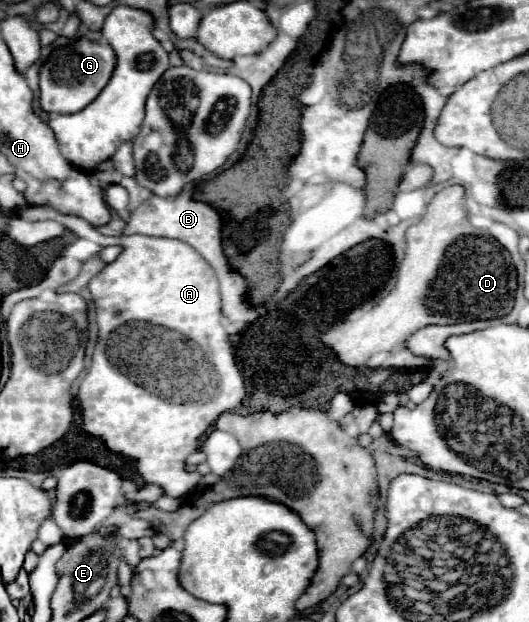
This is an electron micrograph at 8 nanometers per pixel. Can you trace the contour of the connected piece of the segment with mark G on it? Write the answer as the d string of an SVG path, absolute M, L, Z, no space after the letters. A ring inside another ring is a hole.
M83 38L79 42L55 50L43 64L39 74L41 108L51 114L73 114L83 110L105 88L105 84L113 76L115 66L117 66L117 56L109 44L93 44Z

